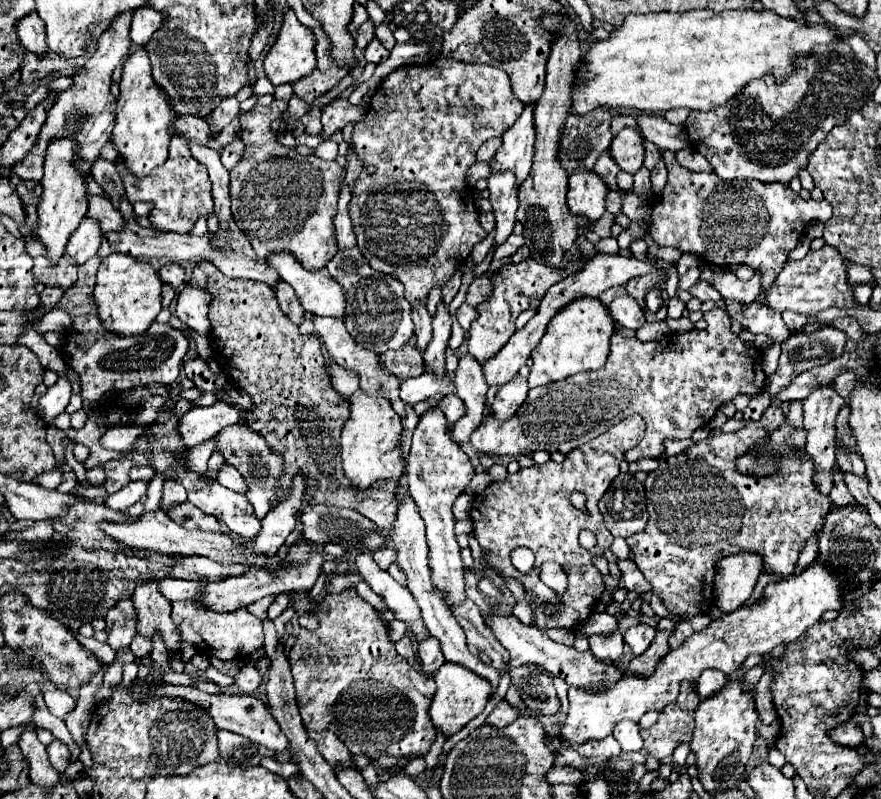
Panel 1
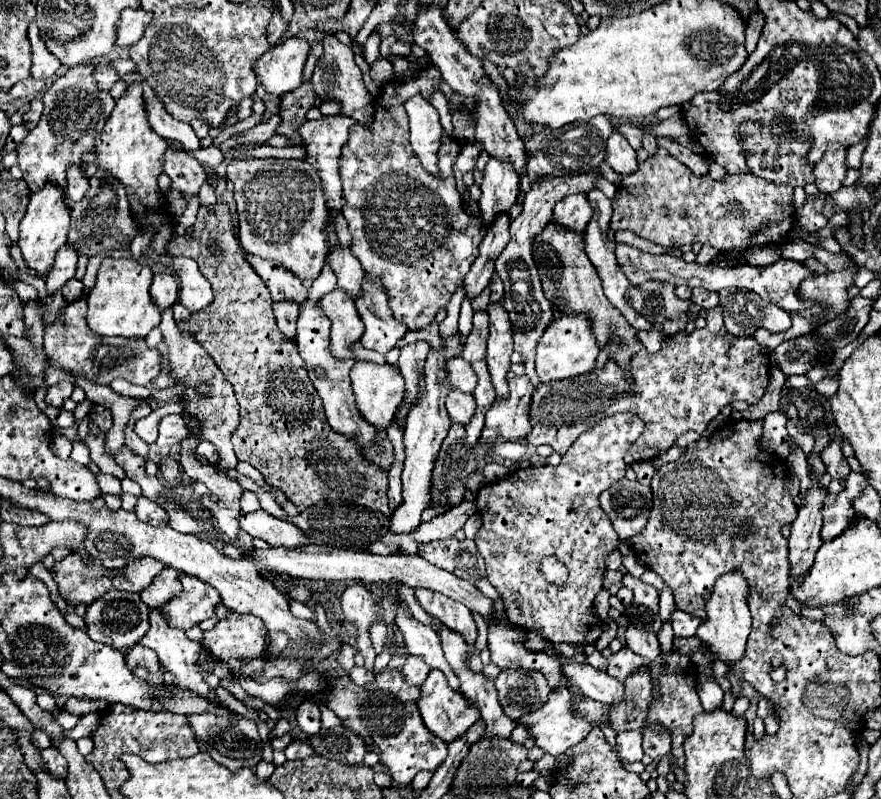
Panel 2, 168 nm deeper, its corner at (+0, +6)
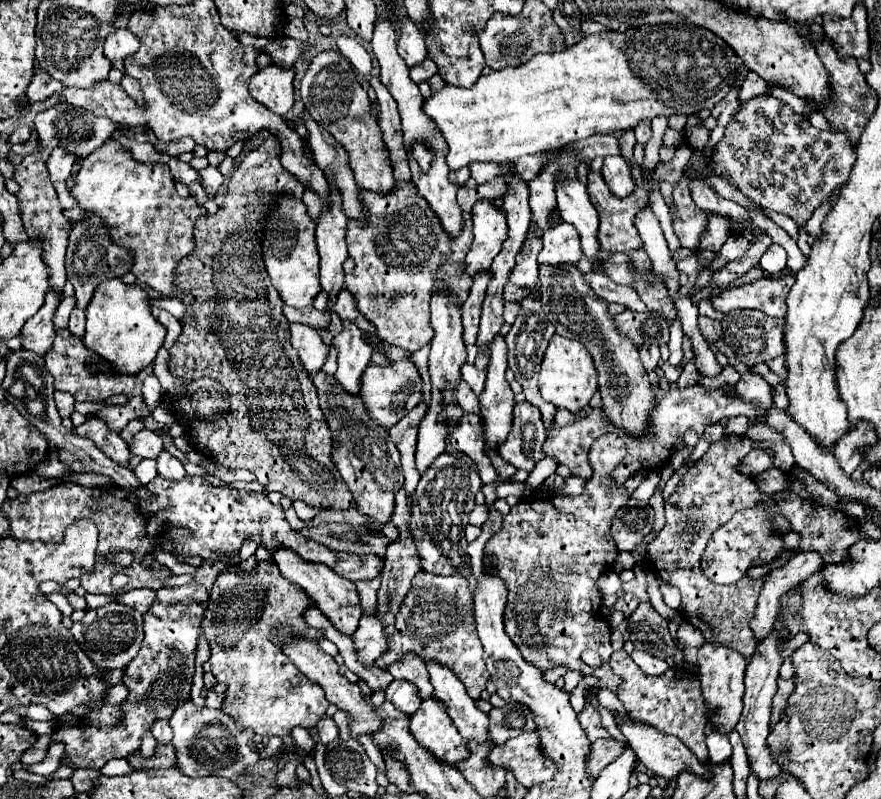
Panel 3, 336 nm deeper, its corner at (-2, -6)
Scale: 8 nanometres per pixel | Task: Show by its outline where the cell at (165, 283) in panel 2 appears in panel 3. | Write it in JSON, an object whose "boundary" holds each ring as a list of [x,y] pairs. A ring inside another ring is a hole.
{"boundary":[[[153,306],[151,308],[151,312],[153,312],[153,316],[165,326],[165,330],[167,330],[167,336],[165,336],[165,348],[169,348],[169,346],[173,346],[175,344],[175,340],[177,340],[177,336],[179,336],[179,332],[181,332],[181,322],[177,320],[177,318],[173,318],[171,314],[167,314],[165,310],[161,310],[159,306]]]}

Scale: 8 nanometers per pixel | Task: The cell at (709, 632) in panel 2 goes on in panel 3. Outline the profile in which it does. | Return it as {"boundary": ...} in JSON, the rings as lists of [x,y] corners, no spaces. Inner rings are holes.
{"boundary":[[[705,642],[697,652],[697,664],[699,664],[699,680],[701,680],[701,690],[703,690],[707,708],[709,710],[719,708],[719,712],[713,716],[711,724],[717,726],[721,732],[729,734],[731,728],[739,722],[741,710],[743,710],[743,696],[745,696],[743,678],[745,678],[747,660],[731,646]]]}

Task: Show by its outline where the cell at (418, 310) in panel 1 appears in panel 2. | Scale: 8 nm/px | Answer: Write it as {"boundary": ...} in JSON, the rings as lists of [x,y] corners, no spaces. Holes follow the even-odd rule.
{"boundary":[[[415,342],[415,344],[401,348],[401,356],[399,356],[397,364],[399,364],[399,370],[407,384],[407,392],[405,392],[407,402],[415,402],[419,398],[423,364],[425,364],[425,356],[429,350],[431,350],[431,346],[427,342]]]}

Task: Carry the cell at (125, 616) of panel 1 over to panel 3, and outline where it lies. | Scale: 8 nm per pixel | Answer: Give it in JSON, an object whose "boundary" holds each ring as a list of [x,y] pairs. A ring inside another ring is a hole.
{"boundary":[[[111,602],[101,608],[93,608],[85,612],[85,618],[81,622],[75,622],[71,628],[71,634],[83,646],[85,654],[103,668],[125,668],[139,652],[143,642],[143,614],[129,608],[121,602]]]}

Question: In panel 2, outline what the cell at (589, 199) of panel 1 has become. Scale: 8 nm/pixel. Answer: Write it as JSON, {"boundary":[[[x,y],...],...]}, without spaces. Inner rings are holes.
{"boundary":[[[573,194],[555,204],[551,224],[563,226],[567,230],[583,232],[585,226],[589,224],[591,216],[593,216],[593,210],[591,210],[585,194]]]}

